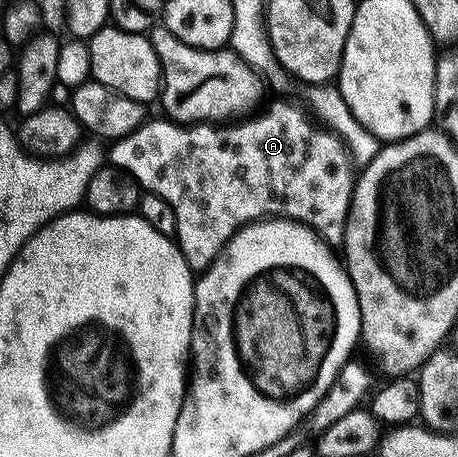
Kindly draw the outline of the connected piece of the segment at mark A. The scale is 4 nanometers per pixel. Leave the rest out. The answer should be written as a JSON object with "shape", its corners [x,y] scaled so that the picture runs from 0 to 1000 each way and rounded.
{"shape":[[[600,221],[585,234],[579,247],[568,245],[563,252],[557,252],[568,252],[568,256],[550,254],[546,260],[531,260],[520,269],[489,271],[485,278],[469,269],[402,274],[371,260],[354,260],[356,265],[321,260],[282,295],[258,302],[245,315],[251,319],[238,326],[238,352],[240,359],[255,363],[258,370],[271,370],[299,398],[306,416],[352,427],[352,435],[360,435],[360,444],[369,444],[369,453],[378,453],[378,470],[386,479],[380,525],[386,530],[393,549],[400,554],[400,565],[408,569],[408,580],[419,593],[441,593],[456,586],[463,571],[476,562],[480,549],[493,540],[496,527],[520,501],[568,479],[655,484],[662,492],[672,492],[675,499],[694,510],[699,521],[712,527],[716,536],[740,540],[749,534],[749,508],[758,495],[758,466],[766,457],[766,427],[775,420],[775,398],[779,394],[777,381],[773,376],[766,381],[771,354],[755,319],[742,309],[740,300],[705,278],[690,278],[692,282],[686,282],[670,267],[670,260],[675,263],[672,249],[662,239],[659,243],[648,232],[633,230],[627,221]]]}

